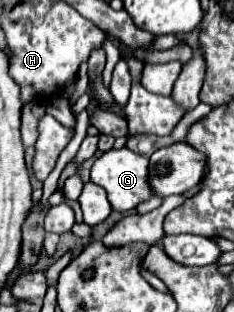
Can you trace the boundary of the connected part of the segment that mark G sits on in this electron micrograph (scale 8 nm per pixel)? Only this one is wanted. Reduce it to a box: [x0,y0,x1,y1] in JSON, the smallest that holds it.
[91,147,153,211]

